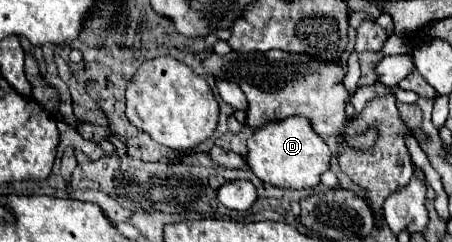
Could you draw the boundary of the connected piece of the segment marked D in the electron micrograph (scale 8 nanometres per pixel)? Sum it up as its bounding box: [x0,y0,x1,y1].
[245,116,331,190]

